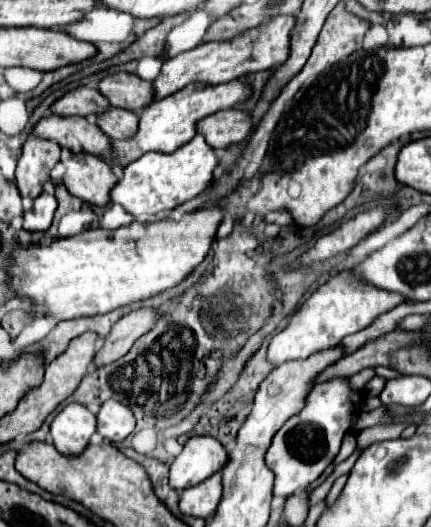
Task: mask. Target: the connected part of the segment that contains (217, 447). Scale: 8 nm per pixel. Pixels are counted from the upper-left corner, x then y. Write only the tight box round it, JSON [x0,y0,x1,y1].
[170,435,228,491]

